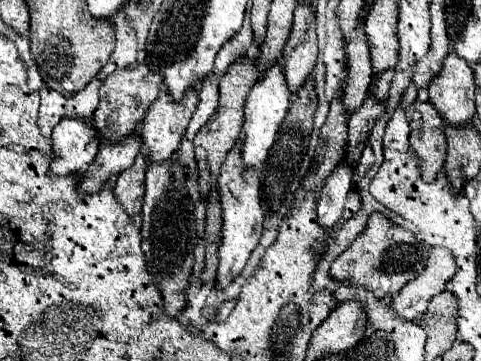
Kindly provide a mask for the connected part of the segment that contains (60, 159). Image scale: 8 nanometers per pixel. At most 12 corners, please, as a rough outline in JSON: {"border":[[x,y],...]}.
{"border":[[82,119],[52,131],[50,177],[84,171],[98,151]]}

